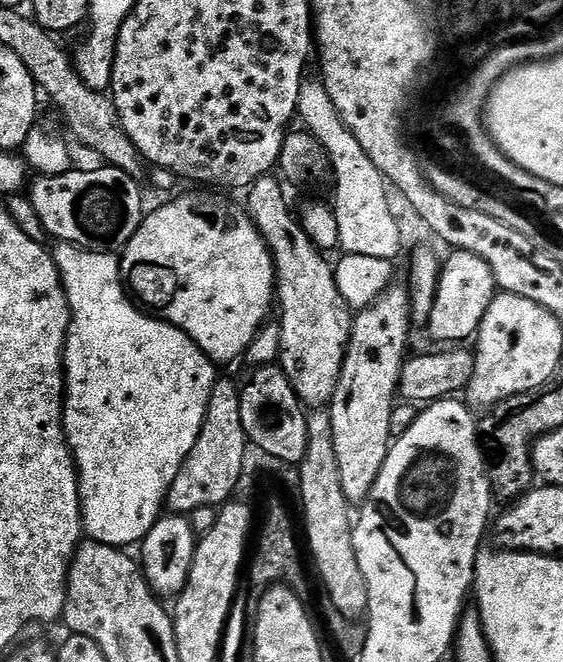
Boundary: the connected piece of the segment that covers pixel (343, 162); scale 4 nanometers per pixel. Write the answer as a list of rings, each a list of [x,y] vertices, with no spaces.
[[[306,76],[299,86],[297,117],[307,131],[318,139],[329,159],[332,178],[336,182],[334,194],[334,213],[328,204],[312,200],[304,209],[299,209],[298,219],[306,234],[321,250],[329,250],[339,242],[342,252],[352,255],[393,261],[401,253],[400,230],[388,207],[385,186],[387,181],[374,166],[362,148],[361,143],[341,122],[337,108],[330,98],[323,81]]]

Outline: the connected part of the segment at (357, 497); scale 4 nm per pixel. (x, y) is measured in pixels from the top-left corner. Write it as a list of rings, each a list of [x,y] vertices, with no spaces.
[[[390,283],[368,308],[355,313],[342,374],[330,405],[334,430],[334,454],[338,454],[338,474],[342,482],[342,490],[350,502],[362,502],[368,497],[382,470],[382,462],[386,462],[386,454],[394,439],[392,407],[395,406],[396,400],[398,401],[400,375],[404,369],[404,361],[409,355],[408,335],[412,330],[414,330],[414,323],[411,312],[411,294],[403,283]]]

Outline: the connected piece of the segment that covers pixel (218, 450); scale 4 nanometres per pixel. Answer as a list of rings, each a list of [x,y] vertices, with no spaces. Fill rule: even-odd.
[[[224,378],[217,379],[216,385],[210,390],[210,402],[198,442],[194,450],[190,450],[178,478],[174,478],[168,491],[166,504],[173,513],[189,514],[199,507],[219,509],[233,499],[232,491],[239,486],[240,478],[245,475],[243,455],[249,444],[239,413],[240,393],[239,383]]]

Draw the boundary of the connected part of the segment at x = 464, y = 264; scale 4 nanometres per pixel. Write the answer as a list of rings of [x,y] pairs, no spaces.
[[[458,252],[447,253],[440,269],[440,284],[437,286],[437,297],[434,298],[433,310],[430,311],[426,331],[436,340],[456,340],[452,342],[468,342],[480,331],[480,323],[490,306],[490,302],[498,294],[496,279],[478,254]]]

